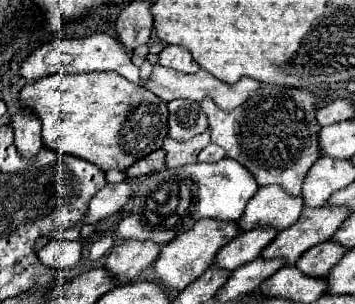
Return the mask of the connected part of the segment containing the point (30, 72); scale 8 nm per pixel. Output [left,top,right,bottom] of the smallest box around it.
[20,33,140,83]

